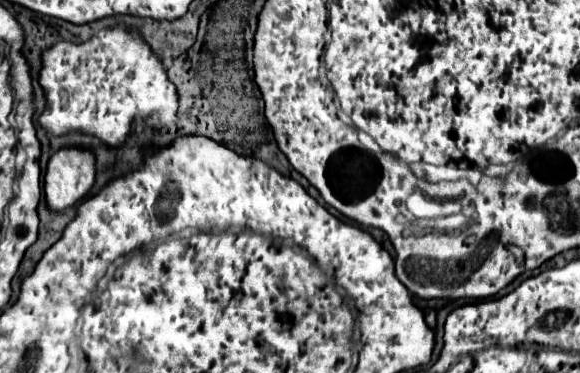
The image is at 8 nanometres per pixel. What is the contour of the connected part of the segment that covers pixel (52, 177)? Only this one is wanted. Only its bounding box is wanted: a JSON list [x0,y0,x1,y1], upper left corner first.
[45,147,95,209]

